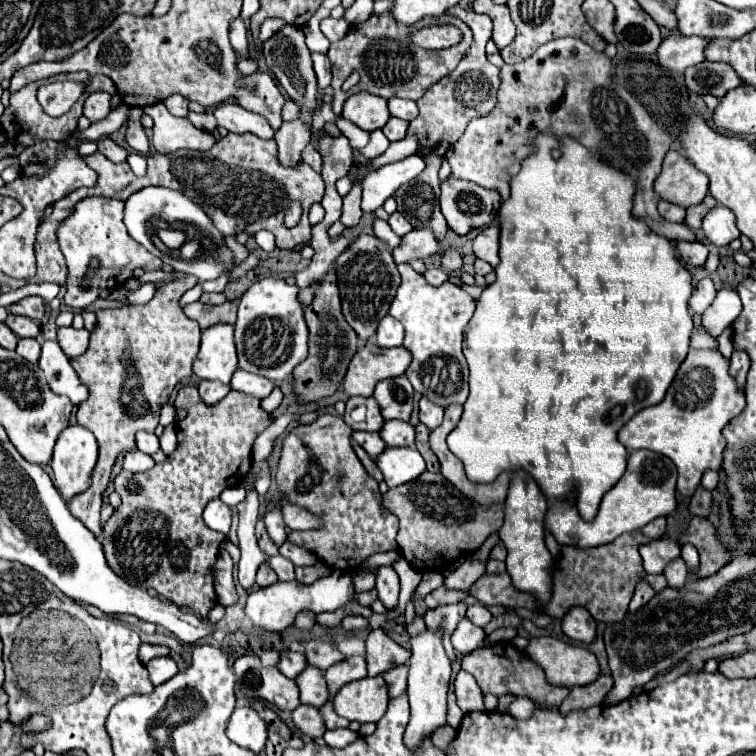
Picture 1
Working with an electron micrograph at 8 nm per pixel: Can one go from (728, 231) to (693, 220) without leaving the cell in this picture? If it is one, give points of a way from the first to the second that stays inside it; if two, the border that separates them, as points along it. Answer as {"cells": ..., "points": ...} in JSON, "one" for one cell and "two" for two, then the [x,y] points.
{"cells":"two","points":[[699,233],[701,222],[703,221],[704,215],[707,214],[709,210],[712,210],[718,203]]}

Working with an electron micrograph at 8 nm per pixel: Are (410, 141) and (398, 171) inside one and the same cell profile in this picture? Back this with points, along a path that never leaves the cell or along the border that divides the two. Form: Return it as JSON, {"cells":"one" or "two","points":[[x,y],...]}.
{"cells":"two","points":[[367,168],[380,168],[381,166],[392,164],[393,162],[400,162],[401,160],[407,158],[407,156],[412,156],[413,154],[418,153]]}

